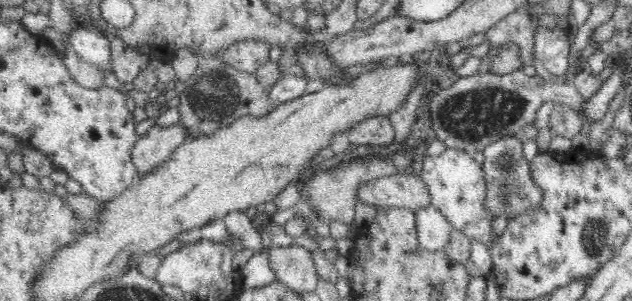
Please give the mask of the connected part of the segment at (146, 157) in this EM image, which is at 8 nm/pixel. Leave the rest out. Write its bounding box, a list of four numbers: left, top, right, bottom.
[130,123,189,174]

